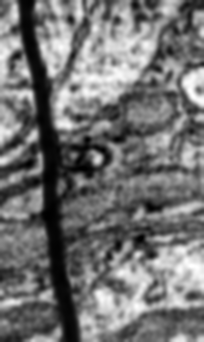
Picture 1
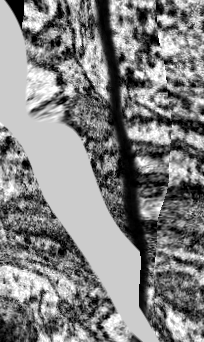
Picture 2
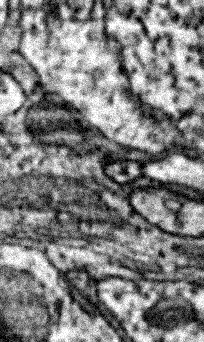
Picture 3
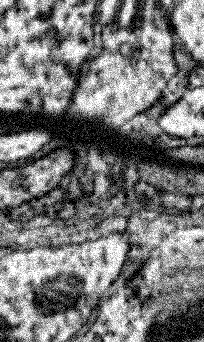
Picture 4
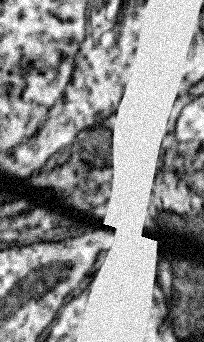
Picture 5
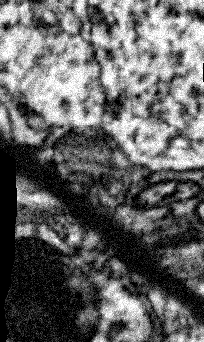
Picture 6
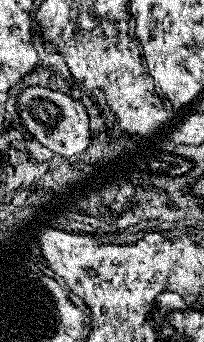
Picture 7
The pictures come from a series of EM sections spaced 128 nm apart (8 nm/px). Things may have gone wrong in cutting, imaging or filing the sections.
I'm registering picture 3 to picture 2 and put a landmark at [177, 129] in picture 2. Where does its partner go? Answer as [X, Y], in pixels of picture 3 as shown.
[178, 166]

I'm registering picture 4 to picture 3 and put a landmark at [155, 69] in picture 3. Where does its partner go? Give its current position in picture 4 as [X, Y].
[37, 98]

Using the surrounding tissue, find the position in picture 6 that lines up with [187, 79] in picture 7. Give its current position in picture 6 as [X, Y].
[145, 84]

